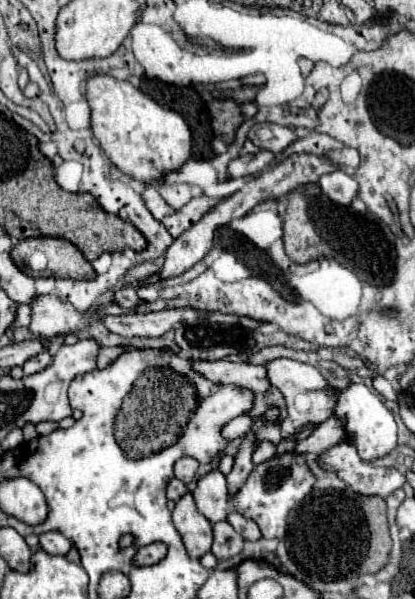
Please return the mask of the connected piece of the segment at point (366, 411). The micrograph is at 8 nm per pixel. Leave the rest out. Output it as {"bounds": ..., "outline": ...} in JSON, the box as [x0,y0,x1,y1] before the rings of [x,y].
{"bounds":[334,383,396,461],"outline":[[[352,383],[342,391],[334,407],[334,417],[344,423],[344,431],[348,435],[346,441],[350,441],[356,447],[358,455],[364,461],[386,457],[396,447],[396,421],[382,403],[380,395],[366,387],[364,383]]]}

